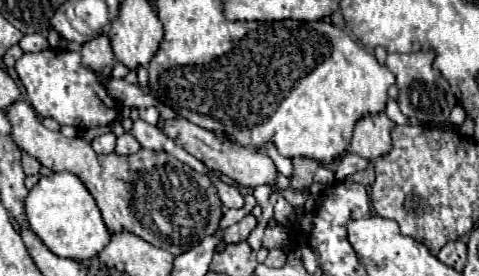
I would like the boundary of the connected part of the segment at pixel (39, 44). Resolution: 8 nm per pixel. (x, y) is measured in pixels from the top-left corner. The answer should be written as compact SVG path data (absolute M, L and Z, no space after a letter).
M34 33L34 35L24 35L18 43L24 51L30 51L30 53L38 53L38 51L44 51L48 49L48 39L42 37L40 33Z

